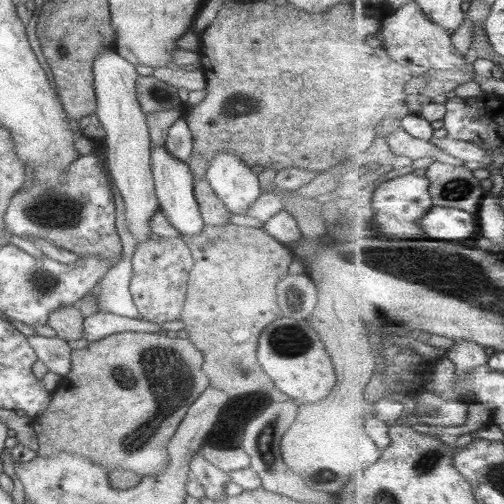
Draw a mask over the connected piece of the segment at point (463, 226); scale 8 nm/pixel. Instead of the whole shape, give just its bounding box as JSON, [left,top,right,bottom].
[418,205,480,240]

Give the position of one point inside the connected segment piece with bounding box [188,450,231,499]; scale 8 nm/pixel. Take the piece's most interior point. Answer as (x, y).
(213, 481)

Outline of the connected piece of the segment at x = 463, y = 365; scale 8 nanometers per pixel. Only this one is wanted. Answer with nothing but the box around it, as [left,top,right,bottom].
[447,339,489,375]

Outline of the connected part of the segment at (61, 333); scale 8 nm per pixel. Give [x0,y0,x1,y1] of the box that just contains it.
[47,305,83,340]

